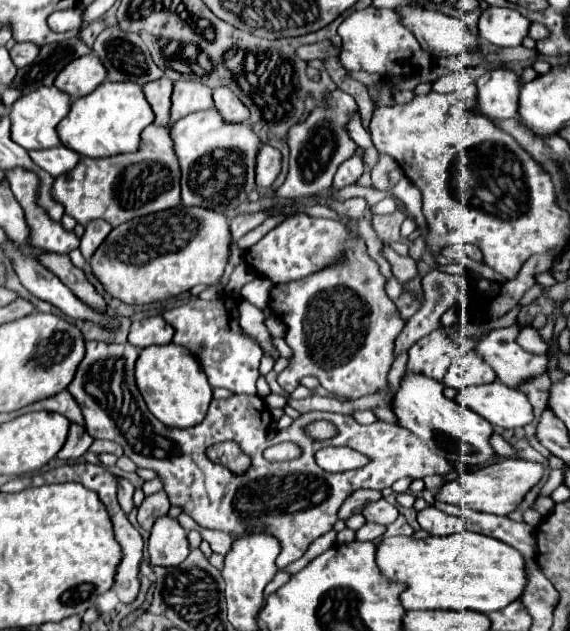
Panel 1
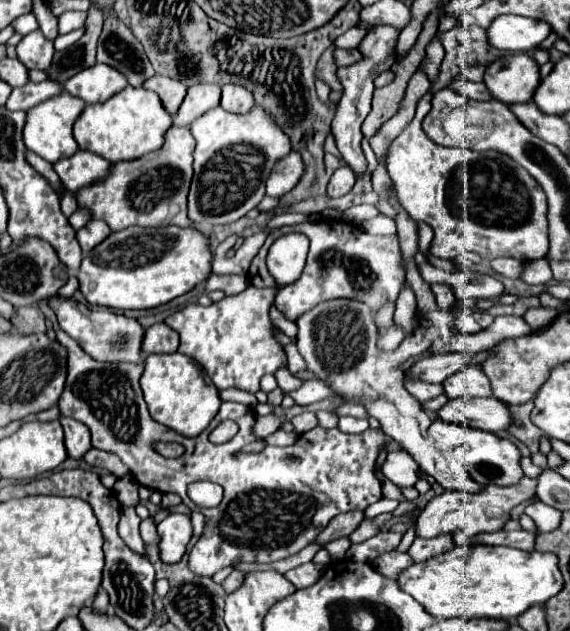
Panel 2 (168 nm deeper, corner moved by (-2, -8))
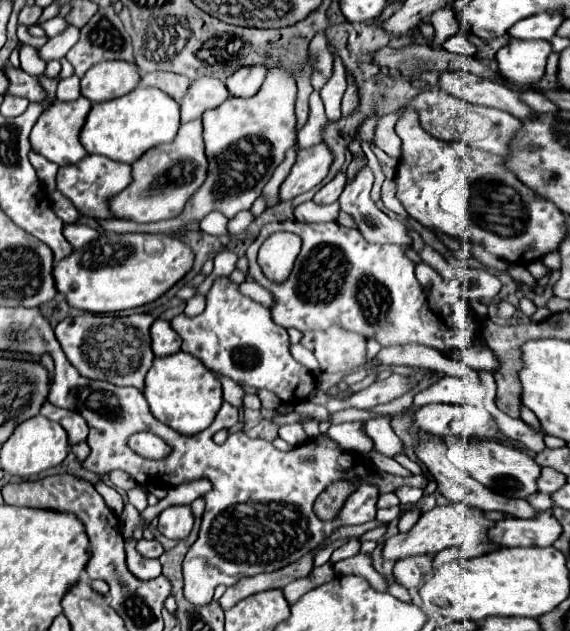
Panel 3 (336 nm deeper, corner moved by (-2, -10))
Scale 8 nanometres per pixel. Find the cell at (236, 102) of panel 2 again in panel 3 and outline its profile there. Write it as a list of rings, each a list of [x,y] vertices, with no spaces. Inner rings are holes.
[[[243,66],[227,78],[227,88],[233,96],[253,96],[261,88],[265,74],[267,68],[263,66]]]

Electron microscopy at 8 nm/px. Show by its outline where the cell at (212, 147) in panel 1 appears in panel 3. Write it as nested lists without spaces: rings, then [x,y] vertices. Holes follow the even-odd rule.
[[[281,64],[269,70],[271,72],[267,72],[265,82],[255,96],[229,96],[227,102],[203,114],[203,138],[207,148],[209,172],[203,188],[199,188],[199,192],[189,200],[183,214],[177,220],[161,220],[147,226],[139,224],[137,232],[163,234],[179,230],[193,220],[203,220],[203,216],[211,210],[233,218],[237,212],[251,208],[251,204],[259,198],[265,182],[271,178],[273,170],[283,162],[285,152],[295,146],[295,74],[291,68],[283,68]]]

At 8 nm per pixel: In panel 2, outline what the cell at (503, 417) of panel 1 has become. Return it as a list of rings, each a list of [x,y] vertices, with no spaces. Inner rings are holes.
[[[493,396],[449,400],[437,412],[437,416],[445,422],[455,422],[455,424],[463,424],[487,432],[501,432],[513,424],[509,406]]]

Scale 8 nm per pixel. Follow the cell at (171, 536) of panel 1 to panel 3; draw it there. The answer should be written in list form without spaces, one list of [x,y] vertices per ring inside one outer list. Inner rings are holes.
[[[169,506],[159,514],[159,532],[173,540],[183,540],[193,528],[191,506]]]

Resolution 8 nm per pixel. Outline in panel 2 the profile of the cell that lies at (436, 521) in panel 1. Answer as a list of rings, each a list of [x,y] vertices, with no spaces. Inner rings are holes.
[[[439,534],[435,538],[415,538],[415,542],[409,548],[409,554],[415,562],[423,562],[427,558],[433,558],[437,554],[443,554],[455,546],[453,534]]]

